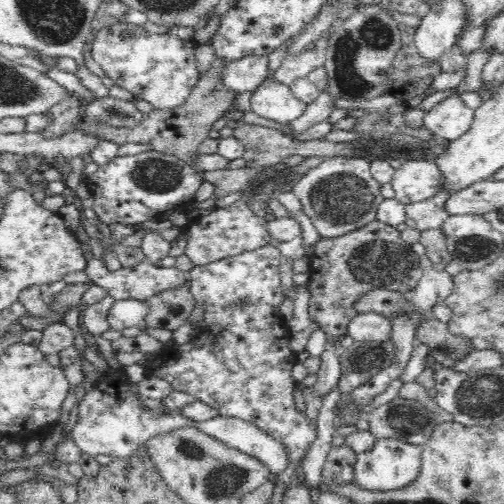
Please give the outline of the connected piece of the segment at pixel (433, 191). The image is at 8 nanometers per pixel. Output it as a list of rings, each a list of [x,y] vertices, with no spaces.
[[[408,159],[392,178],[395,200],[404,205],[429,200],[439,194],[442,174],[431,159]]]

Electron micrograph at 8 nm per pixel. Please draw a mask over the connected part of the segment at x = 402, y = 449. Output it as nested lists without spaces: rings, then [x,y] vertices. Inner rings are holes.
[[[378,439],[370,452],[358,455],[353,480],[366,490],[398,490],[414,480],[422,466],[422,447],[405,440]]]

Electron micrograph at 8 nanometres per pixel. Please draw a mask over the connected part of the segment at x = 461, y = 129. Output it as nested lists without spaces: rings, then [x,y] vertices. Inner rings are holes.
[[[453,94],[445,98],[440,104],[436,104],[431,108],[423,118],[423,128],[433,132],[446,141],[453,141],[459,139],[460,136],[465,135],[468,129],[472,126],[474,120],[475,110],[469,108],[463,101],[460,95]]]

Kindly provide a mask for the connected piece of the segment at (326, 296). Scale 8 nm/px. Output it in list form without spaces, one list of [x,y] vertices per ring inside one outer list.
[[[376,220],[370,222],[366,228],[350,232],[346,236],[334,240],[320,240],[316,245],[315,257],[310,269],[313,273],[308,283],[310,293],[309,316],[312,323],[318,325],[316,330],[323,331],[341,339],[346,333],[347,325],[357,316],[354,302],[362,295],[376,289],[393,290],[396,292],[411,293],[418,284],[426,269],[421,266],[418,254],[413,252],[413,245],[404,242],[401,233],[396,227],[389,226]]]

